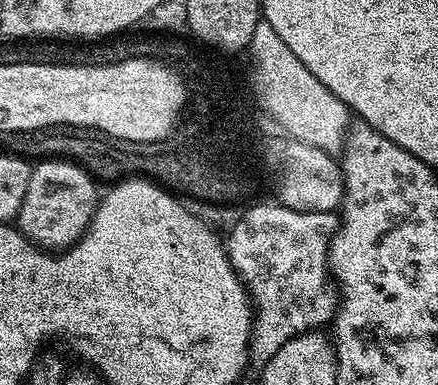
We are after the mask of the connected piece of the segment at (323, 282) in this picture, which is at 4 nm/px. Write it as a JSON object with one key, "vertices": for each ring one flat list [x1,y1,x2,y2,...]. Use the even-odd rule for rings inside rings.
{"vertices":[[278,202,255,204,235,225,231,233,225,236,227,257,238,276,247,295,251,297,253,319,251,321,251,343,249,356,256,365,261,366,285,346,289,338,302,332,322,329,330,325,339,307,336,285,331,279,331,270,327,266,327,251,337,227,335,212,302,212,287,208]]}

